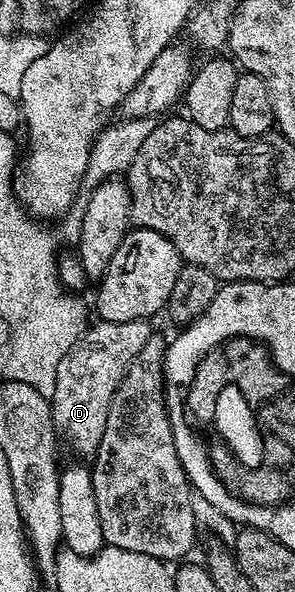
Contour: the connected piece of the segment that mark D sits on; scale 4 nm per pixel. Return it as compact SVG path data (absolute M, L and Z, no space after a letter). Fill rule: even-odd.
M105 322L90 324L57 367L57 383L49 397L55 430L68 445L81 455L92 456L100 447L109 417L110 402L121 385L133 358L141 353L153 333L152 324L137 322Z

